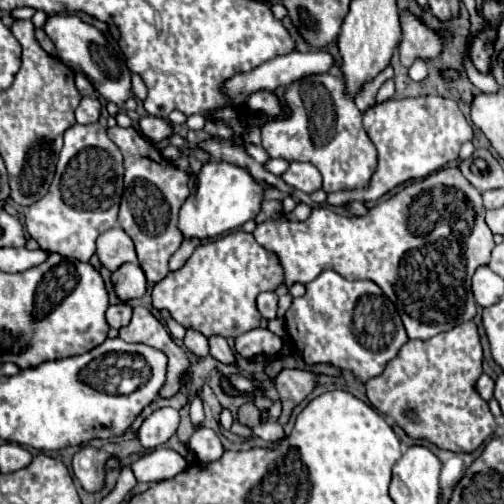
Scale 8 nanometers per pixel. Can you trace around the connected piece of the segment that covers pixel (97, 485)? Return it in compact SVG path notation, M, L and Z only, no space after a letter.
M82 447L74 459L72 469L74 477L80 481L82 489L88 493L102 491L106 483L106 461L110 459L110 453L96 447Z

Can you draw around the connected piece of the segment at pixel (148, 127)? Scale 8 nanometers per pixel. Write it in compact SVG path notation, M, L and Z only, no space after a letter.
M146 115L146 117L140 117L140 133L156 145L162 139L170 137L174 131L172 131L170 123L166 123L164 119L156 119L152 115Z

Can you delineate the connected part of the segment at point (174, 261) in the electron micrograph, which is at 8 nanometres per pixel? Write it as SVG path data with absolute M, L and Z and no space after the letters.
M184 241L184 243L180 245L180 249L172 255L172 259L170 259L170 269L174 271L174 269L182 267L182 265L184 265L184 261L192 255L192 251L194 251L200 243L202 243L202 241Z

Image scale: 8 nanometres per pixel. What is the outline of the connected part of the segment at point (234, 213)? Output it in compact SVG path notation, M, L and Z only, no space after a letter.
M214 159L204 163L196 175L194 193L196 195L190 195L180 209L178 227L186 239L210 239L242 227L246 221L258 215L264 199L264 187L250 175L248 169Z

